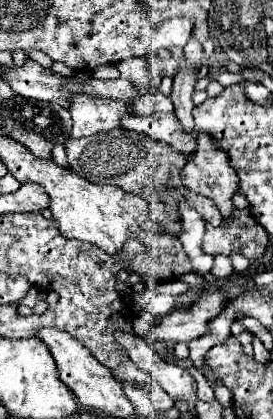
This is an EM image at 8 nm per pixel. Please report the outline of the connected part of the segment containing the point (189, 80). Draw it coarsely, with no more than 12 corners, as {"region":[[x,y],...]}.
{"region":[[194,71],[174,77],[172,103],[186,133],[194,131]]}

